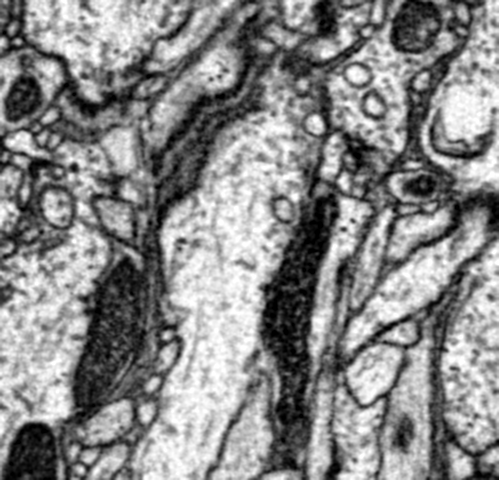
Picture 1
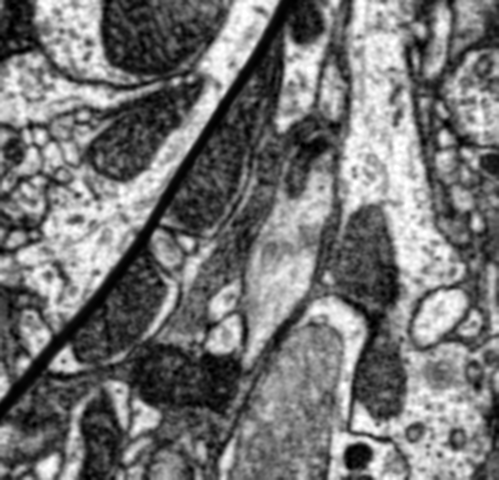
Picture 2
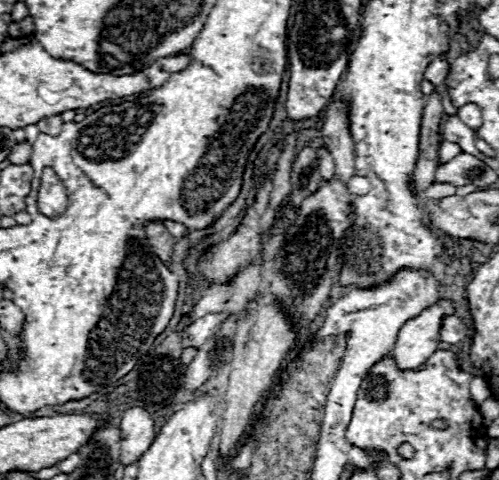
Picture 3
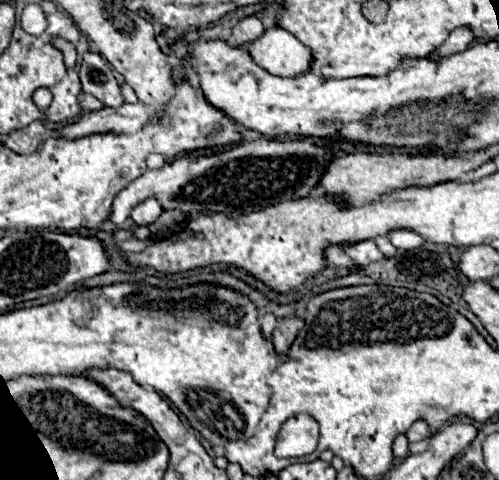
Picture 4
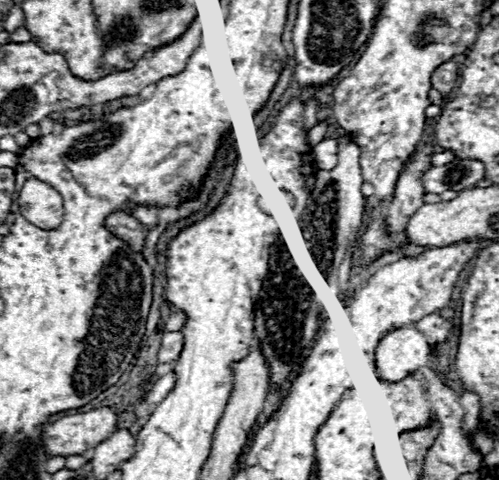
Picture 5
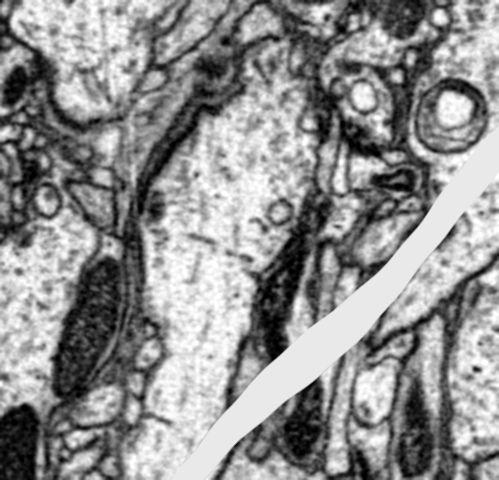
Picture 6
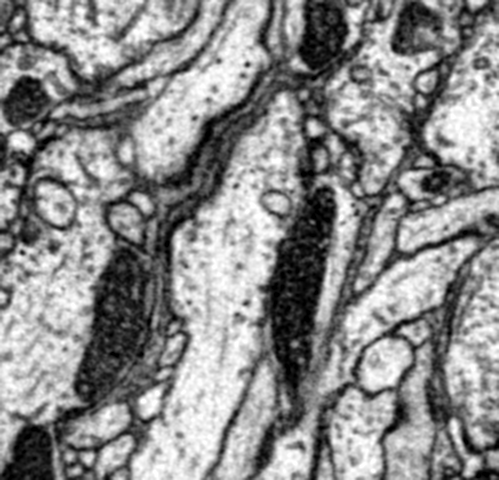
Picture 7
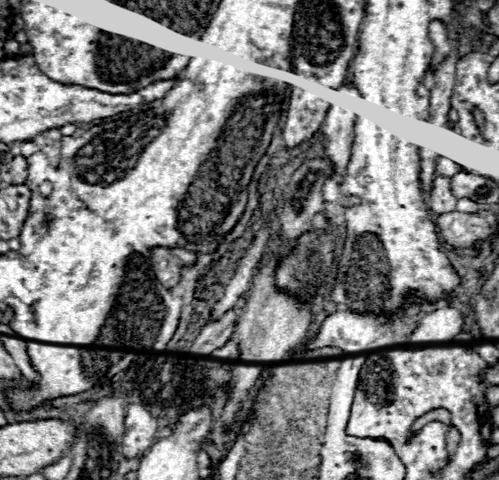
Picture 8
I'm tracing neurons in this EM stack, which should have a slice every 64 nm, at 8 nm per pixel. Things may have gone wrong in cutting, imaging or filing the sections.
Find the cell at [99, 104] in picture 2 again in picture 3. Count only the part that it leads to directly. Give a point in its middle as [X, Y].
[24, 85]

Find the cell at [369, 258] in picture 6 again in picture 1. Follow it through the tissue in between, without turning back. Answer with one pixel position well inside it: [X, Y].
[410, 231]

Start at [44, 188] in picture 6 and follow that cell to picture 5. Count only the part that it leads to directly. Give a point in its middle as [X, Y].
[40, 204]

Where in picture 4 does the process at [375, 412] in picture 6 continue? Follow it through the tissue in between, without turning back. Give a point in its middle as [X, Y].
[276, 49]

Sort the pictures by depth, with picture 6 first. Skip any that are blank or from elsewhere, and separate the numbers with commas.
6, 1, 7, 5, 4, 3, 8, 2

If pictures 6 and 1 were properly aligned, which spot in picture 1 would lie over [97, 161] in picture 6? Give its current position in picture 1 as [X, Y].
[106, 169]

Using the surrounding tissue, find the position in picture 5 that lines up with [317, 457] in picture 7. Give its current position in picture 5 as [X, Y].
[302, 462]

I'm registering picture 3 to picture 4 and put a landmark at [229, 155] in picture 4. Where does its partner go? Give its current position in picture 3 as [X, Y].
[335, 258]

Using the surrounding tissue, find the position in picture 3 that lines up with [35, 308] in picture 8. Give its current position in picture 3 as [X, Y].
[42, 282]

